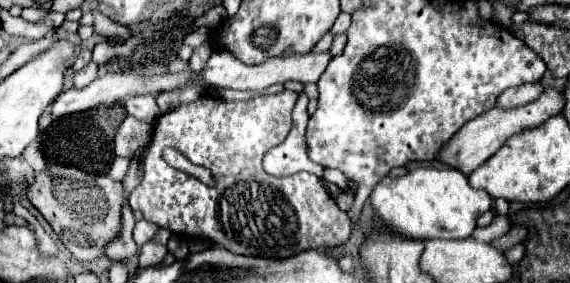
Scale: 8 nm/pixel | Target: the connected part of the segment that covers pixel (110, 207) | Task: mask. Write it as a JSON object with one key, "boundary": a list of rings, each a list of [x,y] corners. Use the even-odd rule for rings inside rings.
{"boundary":[[[44,156],[46,170],[36,174],[26,186],[26,196],[34,208],[46,218],[62,244],[82,262],[96,260],[104,246],[120,232],[120,210],[124,202],[122,182],[114,182],[106,174],[92,174],[76,166],[64,166]]]}

